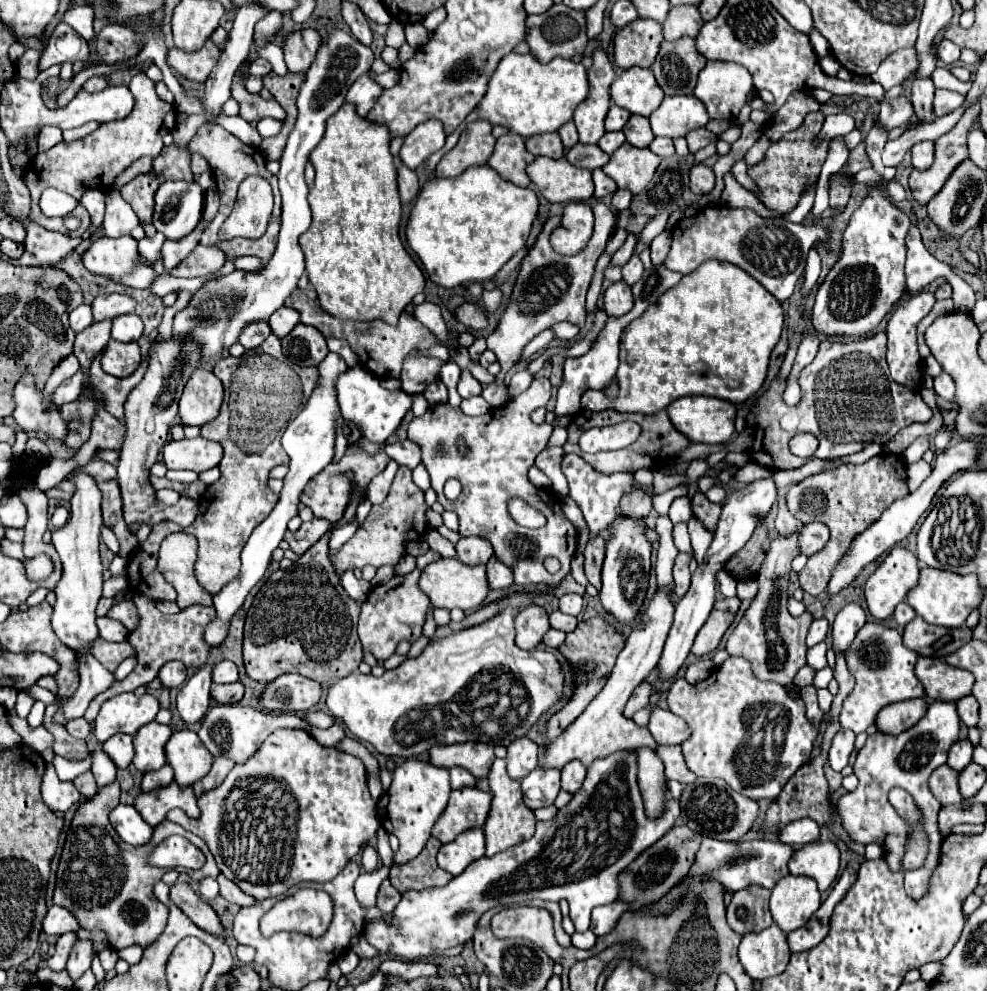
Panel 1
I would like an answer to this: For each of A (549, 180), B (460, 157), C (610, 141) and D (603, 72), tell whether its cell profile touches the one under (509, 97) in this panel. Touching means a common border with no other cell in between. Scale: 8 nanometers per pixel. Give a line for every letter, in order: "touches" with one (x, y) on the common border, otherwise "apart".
A: apart
B: touches (481, 120)
C: apart
D: touches (586, 95)

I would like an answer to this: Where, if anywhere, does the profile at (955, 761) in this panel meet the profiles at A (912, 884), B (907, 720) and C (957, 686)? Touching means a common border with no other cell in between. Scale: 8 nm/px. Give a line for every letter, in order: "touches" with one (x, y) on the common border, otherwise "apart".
A: touches (948, 750)
B: apart
C: apart

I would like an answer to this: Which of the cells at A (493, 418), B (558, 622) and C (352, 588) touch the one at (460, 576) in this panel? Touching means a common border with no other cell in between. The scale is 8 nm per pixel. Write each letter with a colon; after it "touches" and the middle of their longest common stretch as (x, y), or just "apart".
A: touches (486, 579)
B: apart
C: apart

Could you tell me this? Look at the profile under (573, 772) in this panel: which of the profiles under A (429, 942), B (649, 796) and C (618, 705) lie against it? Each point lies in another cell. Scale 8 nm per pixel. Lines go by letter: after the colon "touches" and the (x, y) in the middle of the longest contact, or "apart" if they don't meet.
A: touches (582, 781)
B: apart
C: touches (573, 760)

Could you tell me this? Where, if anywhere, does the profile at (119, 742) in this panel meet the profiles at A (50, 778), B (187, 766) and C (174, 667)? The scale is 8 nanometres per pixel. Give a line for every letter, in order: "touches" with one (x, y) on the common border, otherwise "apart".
A: apart
B: apart
C: apart

